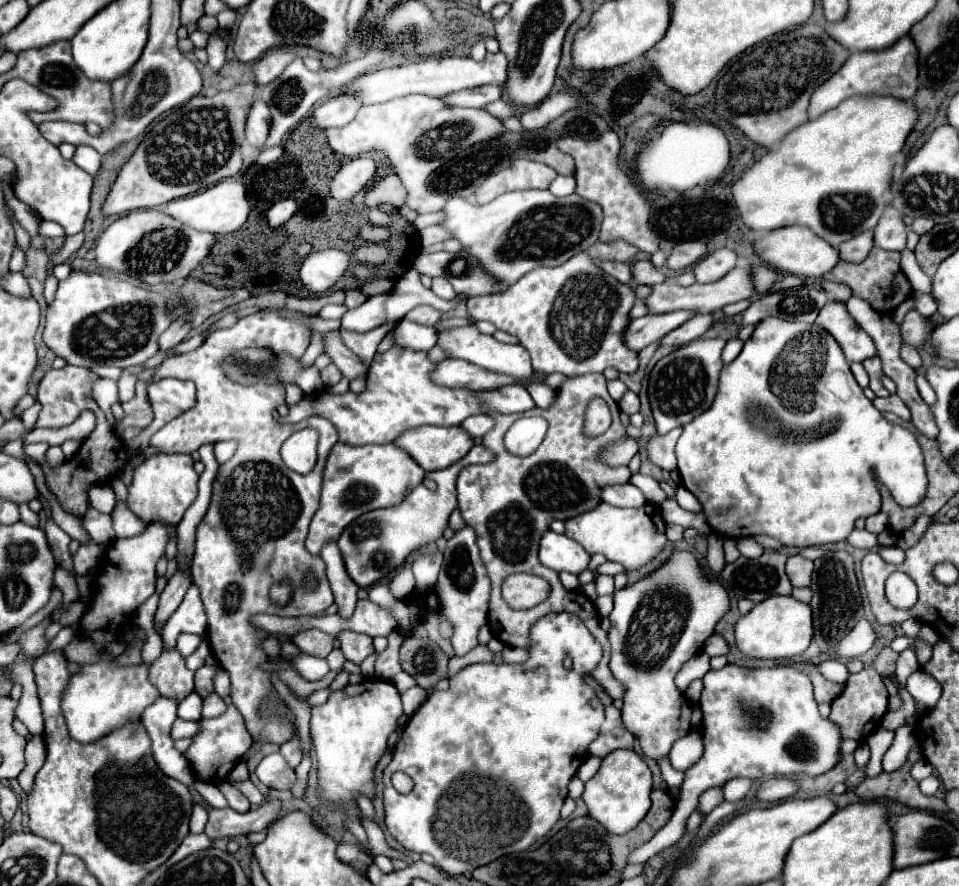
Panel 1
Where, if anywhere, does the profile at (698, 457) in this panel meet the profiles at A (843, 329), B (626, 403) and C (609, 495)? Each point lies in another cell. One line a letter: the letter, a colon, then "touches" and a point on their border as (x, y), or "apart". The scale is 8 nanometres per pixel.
A: touches (834, 340)
B: apart
C: apart

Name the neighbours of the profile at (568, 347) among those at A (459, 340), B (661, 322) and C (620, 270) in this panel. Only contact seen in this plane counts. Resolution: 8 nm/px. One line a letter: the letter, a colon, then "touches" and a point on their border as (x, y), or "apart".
A: touches (528, 354)
B: touches (624, 343)
C: touches (611, 275)

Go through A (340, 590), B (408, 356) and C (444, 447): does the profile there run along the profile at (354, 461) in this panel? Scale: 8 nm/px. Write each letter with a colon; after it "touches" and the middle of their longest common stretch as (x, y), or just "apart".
A: touches (325, 544)
B: touches (363, 444)
C: touches (409, 455)

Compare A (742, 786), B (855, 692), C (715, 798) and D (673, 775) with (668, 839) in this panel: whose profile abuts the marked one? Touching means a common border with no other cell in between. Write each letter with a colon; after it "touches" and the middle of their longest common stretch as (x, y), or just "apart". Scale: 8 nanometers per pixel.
A: touches (728, 781)
B: touches (837, 725)
C: touches (704, 791)
D: touches (682, 779)

